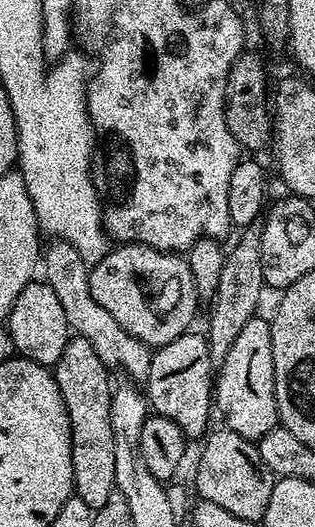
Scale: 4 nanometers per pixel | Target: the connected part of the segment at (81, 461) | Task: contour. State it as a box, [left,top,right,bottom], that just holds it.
[51,336,117,511]

